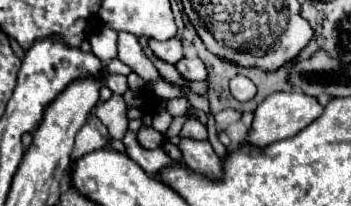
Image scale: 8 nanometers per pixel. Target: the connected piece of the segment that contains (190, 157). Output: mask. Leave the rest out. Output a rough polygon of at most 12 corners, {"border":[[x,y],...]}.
{"border":[[180,138],[182,162],[220,178],[222,160],[208,140]]}

